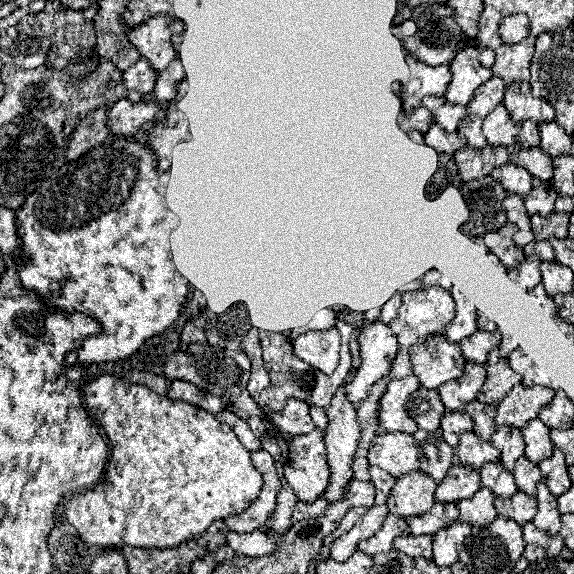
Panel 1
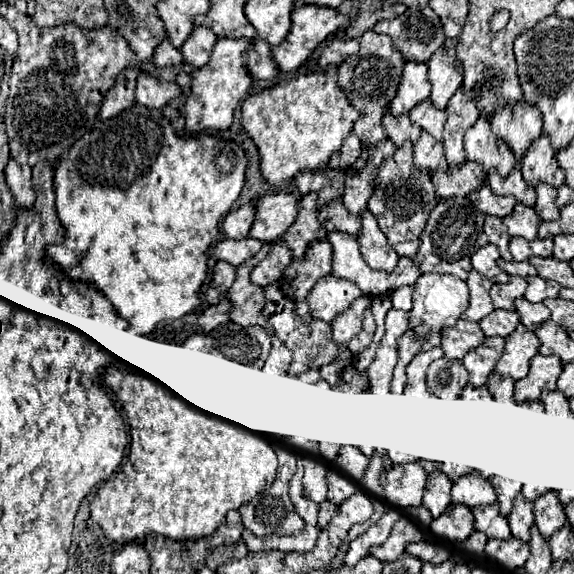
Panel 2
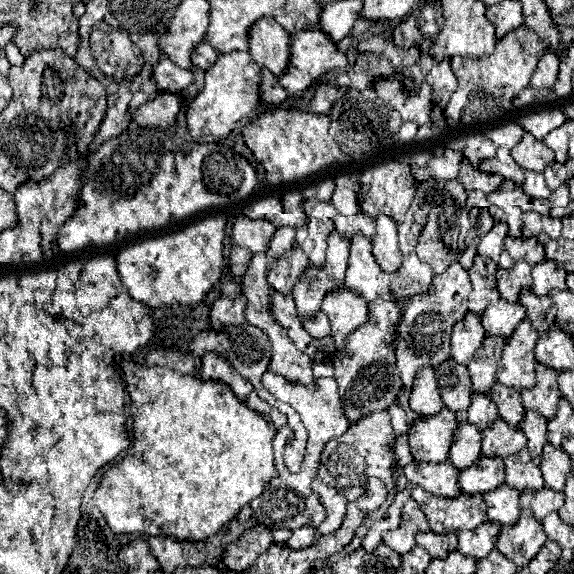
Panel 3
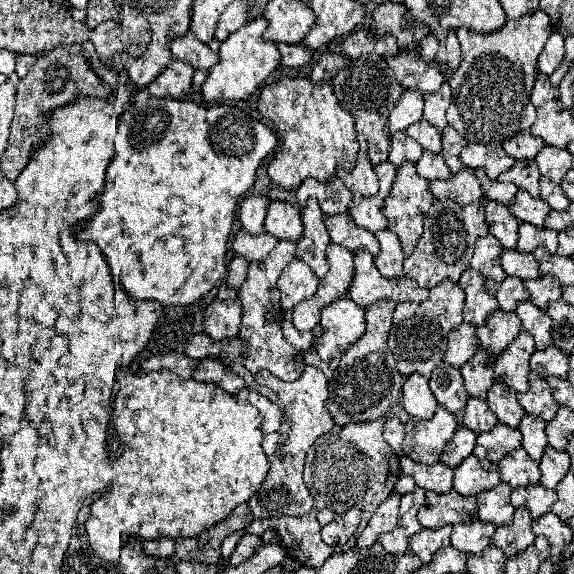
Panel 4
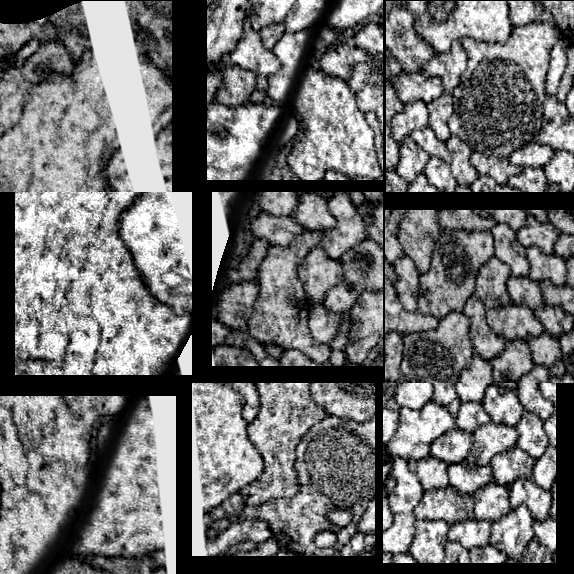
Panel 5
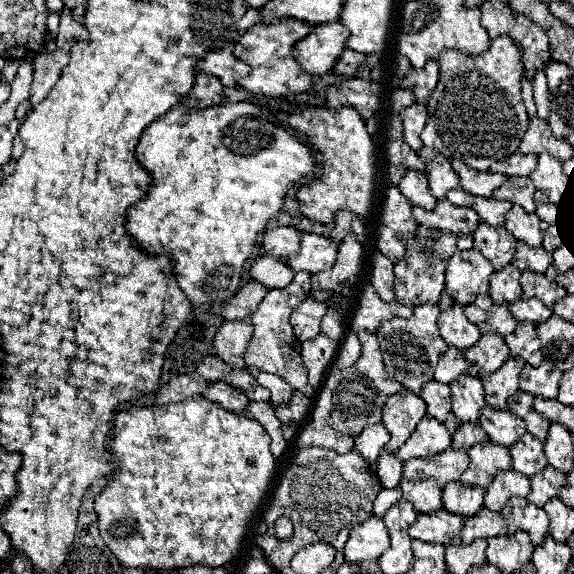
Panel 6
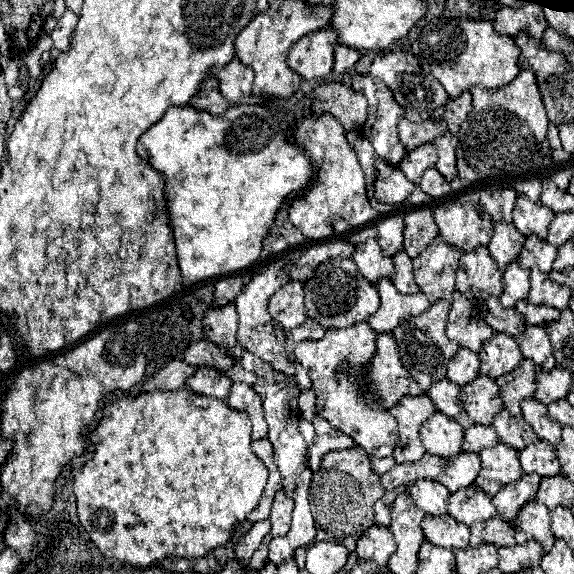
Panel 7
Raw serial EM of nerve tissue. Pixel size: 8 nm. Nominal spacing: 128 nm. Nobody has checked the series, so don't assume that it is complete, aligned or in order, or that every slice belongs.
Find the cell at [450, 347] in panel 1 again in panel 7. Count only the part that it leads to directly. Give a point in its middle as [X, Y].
[465, 366]

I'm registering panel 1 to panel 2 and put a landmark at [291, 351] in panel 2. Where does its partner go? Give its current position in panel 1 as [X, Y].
[271, 378]

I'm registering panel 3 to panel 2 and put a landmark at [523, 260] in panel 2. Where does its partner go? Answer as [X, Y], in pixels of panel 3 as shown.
[531, 234]

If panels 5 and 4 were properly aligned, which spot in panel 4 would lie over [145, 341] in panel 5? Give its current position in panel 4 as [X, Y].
[127, 323]

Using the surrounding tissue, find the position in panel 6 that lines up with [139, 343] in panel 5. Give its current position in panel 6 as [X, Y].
[128, 341]

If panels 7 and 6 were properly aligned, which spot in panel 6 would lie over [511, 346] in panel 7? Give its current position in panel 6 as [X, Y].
[501, 351]

